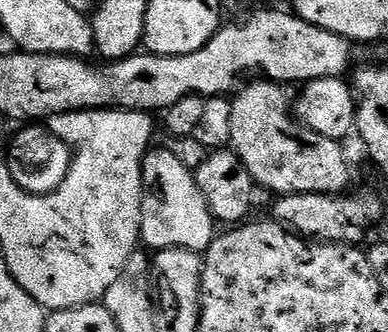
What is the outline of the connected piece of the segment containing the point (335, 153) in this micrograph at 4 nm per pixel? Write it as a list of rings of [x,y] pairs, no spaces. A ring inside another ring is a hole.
[[[251,79],[246,82],[234,94],[231,106],[233,107],[233,135],[231,136],[230,148],[234,149],[245,167],[249,171],[249,175],[255,180],[256,186],[272,189],[272,194],[286,195],[288,193],[345,193],[352,188],[351,185],[351,165],[347,162],[347,153],[342,149],[340,142],[334,137],[326,137],[317,131],[313,131],[299,120],[298,116],[293,112],[293,106],[296,104],[297,97],[293,92],[292,86],[282,81],[268,81],[266,79]]]

